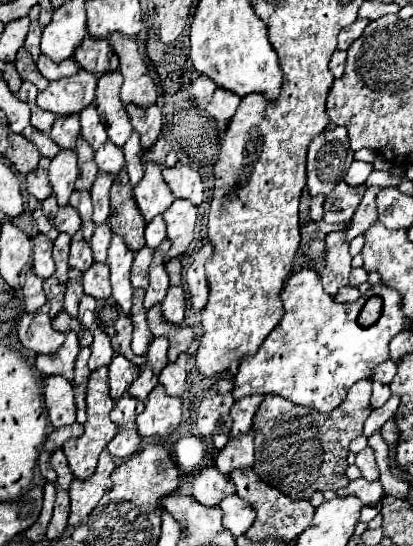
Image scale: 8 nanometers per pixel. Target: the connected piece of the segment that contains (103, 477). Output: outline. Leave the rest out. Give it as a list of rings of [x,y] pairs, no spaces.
[[[104,450],[100,454],[98,466],[94,476],[86,478],[86,480],[78,480],[74,478],[70,484],[70,518],[68,518],[68,526],[78,526],[80,520],[90,514],[98,500],[104,496],[104,492],[108,492],[112,488],[112,480],[110,480],[110,472],[116,468],[114,458],[110,456],[108,450]]]

